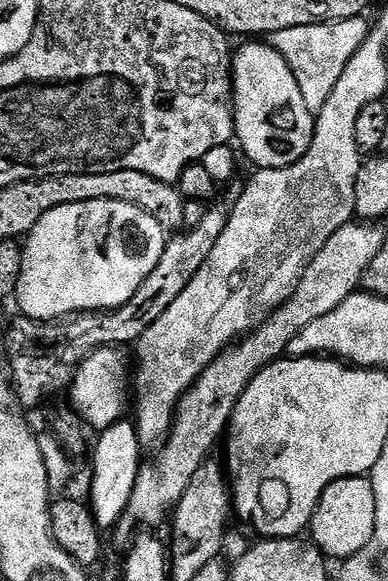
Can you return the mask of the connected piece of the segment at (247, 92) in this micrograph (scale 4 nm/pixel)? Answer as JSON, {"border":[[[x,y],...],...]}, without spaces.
{"border":[[[247,42],[231,62],[231,95],[235,106],[235,140],[256,169],[288,168],[309,150],[315,137],[316,113],[305,106],[293,70],[267,42]]]}

